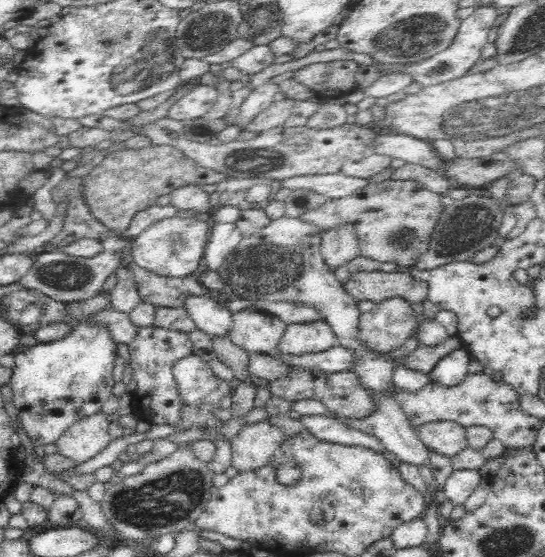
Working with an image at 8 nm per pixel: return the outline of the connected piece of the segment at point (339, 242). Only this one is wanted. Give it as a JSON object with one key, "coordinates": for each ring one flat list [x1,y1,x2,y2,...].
{"coordinates":[[340,226,322,235,320,252,329,270,346,265,359,256,359,242,351,226]]}

